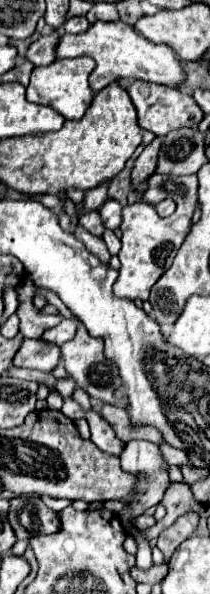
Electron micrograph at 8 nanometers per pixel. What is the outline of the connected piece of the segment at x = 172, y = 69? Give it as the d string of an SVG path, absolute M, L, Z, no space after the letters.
M94 22L86 32L64 34L56 44L56 58L60 60L74 56L88 56L96 62L96 68L90 74L90 88L94 92L122 78L138 78L156 84L166 84L172 88L176 88L184 80L182 64L170 46L154 44L142 34L138 34L132 26L126 26L122 22Z

